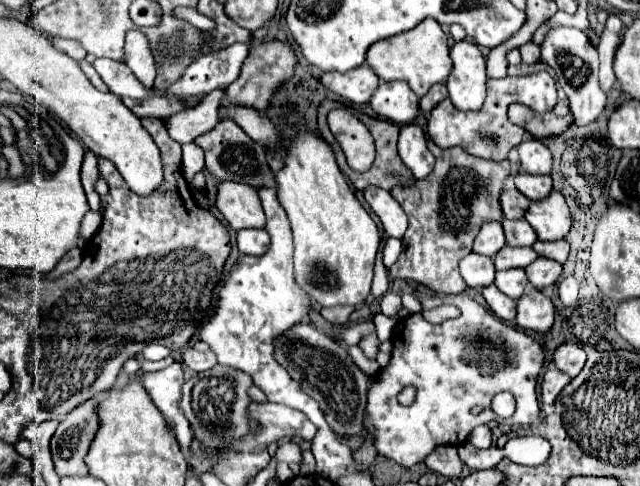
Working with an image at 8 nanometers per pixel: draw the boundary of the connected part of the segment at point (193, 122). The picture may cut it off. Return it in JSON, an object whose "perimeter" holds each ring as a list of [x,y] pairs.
{"perimeter":[[[223,90],[207,94],[195,108],[183,110],[171,118],[167,118],[169,136],[179,142],[193,142],[199,134],[205,134],[219,122],[219,102],[223,98]]]}

